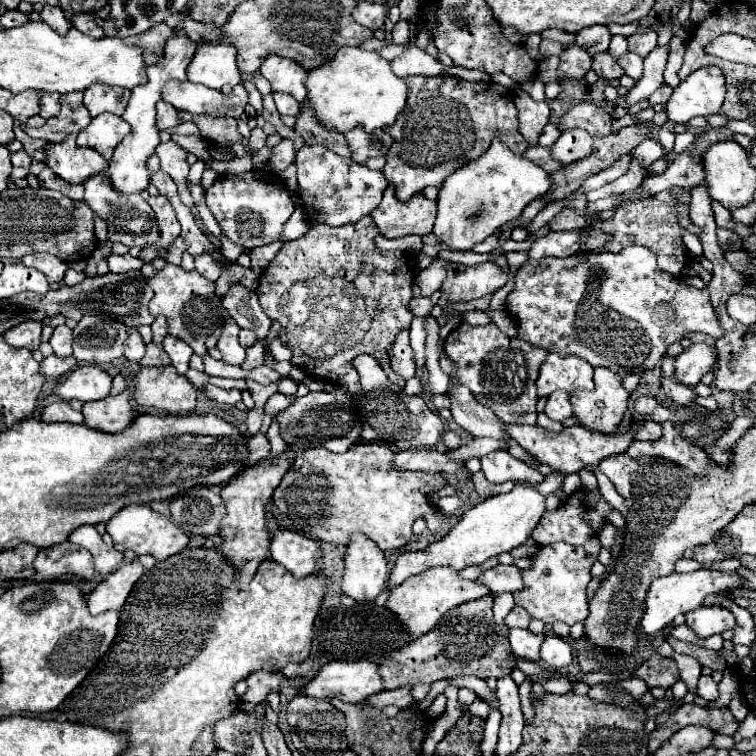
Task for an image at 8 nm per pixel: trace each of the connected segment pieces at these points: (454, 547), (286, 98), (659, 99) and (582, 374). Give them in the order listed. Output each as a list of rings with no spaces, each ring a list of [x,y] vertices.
[[[540,483],[516,485],[508,493],[500,493],[500,495],[480,501],[474,509],[464,513],[460,523],[454,529],[450,529],[450,533],[444,539],[428,545],[424,551],[402,553],[396,559],[388,585],[390,587],[400,585],[404,579],[418,575],[434,565],[450,565],[454,569],[464,569],[468,565],[480,565],[494,555],[500,555],[504,551],[510,551],[514,547],[522,545],[530,537],[530,533],[534,531],[534,527],[538,525],[540,517],[546,511],[546,505],[544,505],[546,497],[538,491],[538,485]]]
[[[274,93],[274,103],[276,103],[280,115],[298,115],[298,111],[300,111],[300,103],[288,93]]]
[[[664,83],[660,89],[656,89],[656,91],[652,93],[652,97],[650,97],[648,101],[650,101],[650,105],[656,105],[656,103],[666,103],[666,101],[670,99],[670,95],[672,95],[672,87],[668,87],[668,85]]]
[[[550,353],[540,367],[540,377],[536,381],[538,397],[548,397],[550,393],[562,389],[566,393],[574,393],[576,389],[594,387],[592,383],[594,367],[582,361],[576,355],[562,357],[558,353]]]

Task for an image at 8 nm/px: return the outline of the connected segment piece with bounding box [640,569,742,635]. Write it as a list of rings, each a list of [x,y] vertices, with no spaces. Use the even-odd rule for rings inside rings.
[[[698,569],[694,573],[670,573],[666,577],[654,579],[646,593],[640,629],[646,635],[656,635],[664,627],[668,627],[676,615],[686,615],[686,613],[702,607],[702,601],[710,593],[732,591],[732,589],[740,587],[740,583],[742,583],[742,579],[736,573],[722,573],[722,571],[708,571],[708,569]]]

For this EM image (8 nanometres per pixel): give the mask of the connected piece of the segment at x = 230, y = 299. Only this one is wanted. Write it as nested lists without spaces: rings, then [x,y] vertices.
[[[234,285],[224,295],[222,303],[228,309],[230,317],[238,323],[238,327],[252,329],[258,339],[266,339],[266,333],[272,325],[272,319],[262,311],[254,291],[240,287],[240,285]]]

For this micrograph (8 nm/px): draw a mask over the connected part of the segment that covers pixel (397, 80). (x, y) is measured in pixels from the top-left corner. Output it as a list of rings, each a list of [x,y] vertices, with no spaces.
[[[342,47],[326,67],[310,71],[306,89],[308,101],[320,115],[320,121],[340,133],[354,129],[356,125],[364,125],[366,131],[374,131],[394,123],[408,97],[408,85],[402,77],[392,73],[390,61],[380,57],[376,51],[364,51],[360,47]]]

